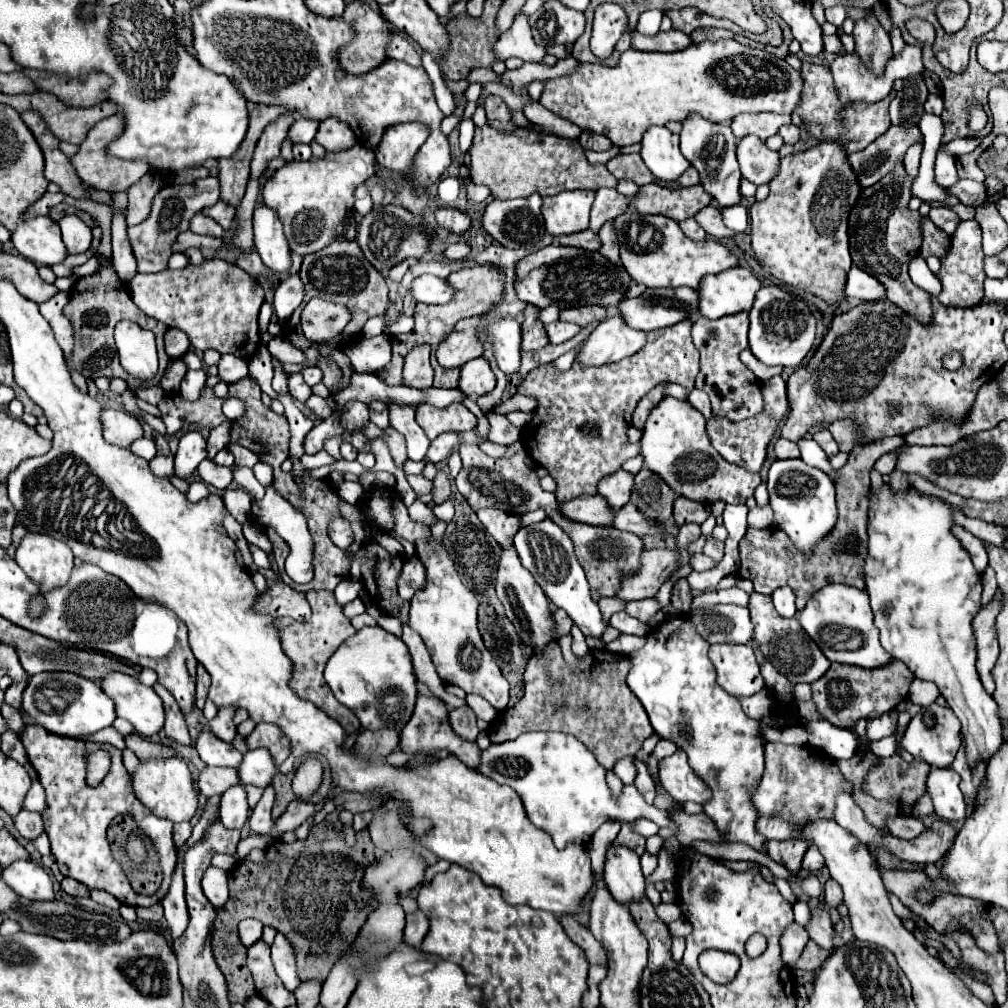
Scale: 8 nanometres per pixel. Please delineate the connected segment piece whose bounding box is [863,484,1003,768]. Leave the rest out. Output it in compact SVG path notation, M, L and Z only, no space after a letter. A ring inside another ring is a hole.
M883 484L879 490L869 490L869 510L867 510L867 534L869 534L869 546L867 546L867 558L865 558L865 584L867 584L867 592L871 596L871 608L873 608L873 614L875 614L875 626L879 628L881 632L881 646L897 660L905 662L907 668L915 674L915 678L921 678L921 680L931 680L937 684L939 692L943 694L943 698L949 702L951 710L955 712L955 716L961 720L963 724L963 740L965 740L965 750L967 750L967 760L971 764L971 768L975 768L977 760L989 760L1003 744L1003 736L1001 736L1001 720L997 716L997 702L993 700L993 696L989 696L979 680L979 674L975 670L975 634L973 634L973 618L975 614L979 612L981 608L981 592L983 592L983 586L981 586L981 576L979 572L975 570L967 550L963 550L961 542L955 538L955 534L951 534L951 526L953 526L953 508L949 504L945 504L943 500L939 498L933 498L931 494L925 494L925 492L919 492L915 488L907 488L903 492L893 492L889 484Z

